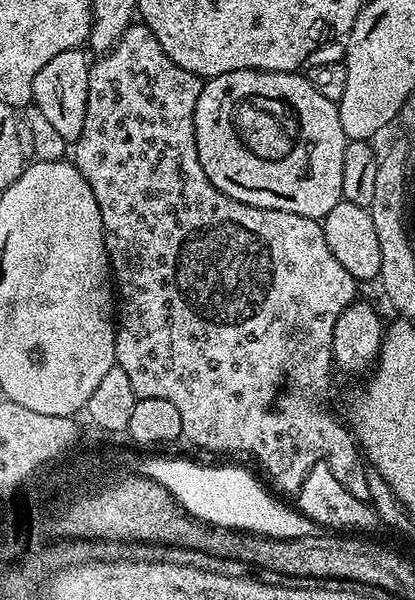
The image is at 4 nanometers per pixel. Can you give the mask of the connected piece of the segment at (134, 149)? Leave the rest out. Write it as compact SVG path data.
M142 21L132 22L131 26L127 28L127 32L119 38L117 45L109 51L102 52L98 56L99 59L90 64L91 72L89 73L89 97L87 98L87 108L85 109L85 129L81 129L81 137L74 140L73 143L73 162L75 168L81 173L81 177L89 183L89 189L93 191L93 197L97 199L97 209L101 209L101 225L103 226L103 236L105 237L105 249L107 250L107 261L111 265L111 274L113 276L113 287L117 292L117 326L115 328L115 361L121 368L125 369L125 374L129 376L129 381L133 385L133 393L136 399L148 399L149 397L161 397L161 401L170 401L176 409L177 413L181 413L181 421L183 422L184 440L188 439L195 447L200 447L203 451L248 451L251 455L256 455L259 458L259 463L265 470L271 474L271 479L275 483L285 480L288 476L294 477L291 487L292 492L297 493L302 487L303 479L313 469L313 465L317 462L327 462L334 471L337 481L341 483L353 495L353 497L369 500L369 490L366 485L365 473L368 464L365 462L364 456L361 454L361 448L355 441L354 434L345 426L335 415L330 415L329 412L323 408L323 402L327 399L327 390L331 387L331 371L333 372L333 360L331 357L331 350L333 349L333 325L337 323L337 317L341 317L341 313L345 308L353 302L356 302L357 295L355 295L355 287L357 287L357 280L349 273L345 273L345 269L341 269L341 265L337 261L337 257L333 257L333 253L329 249L329 245L325 242L325 233L323 232L322 222L318 219L310 219L309 217L301 217L297 213L285 213L277 209L261 209L253 205L245 205L241 201L237 201L233 197L229 197L225 193L221 193L221 189L217 189L213 185L213 181L209 181L209 177L205 177L205 169L201 169L201 161L197 157L197 141L195 140L195 110L197 109L197 97L201 97L201 89L203 88L204 80L199 76L189 73L189 69L181 69L181 65L177 65L171 60L165 52L161 49L161 41L157 41L157 37L153 37L153 33L149 28L143 24Z

